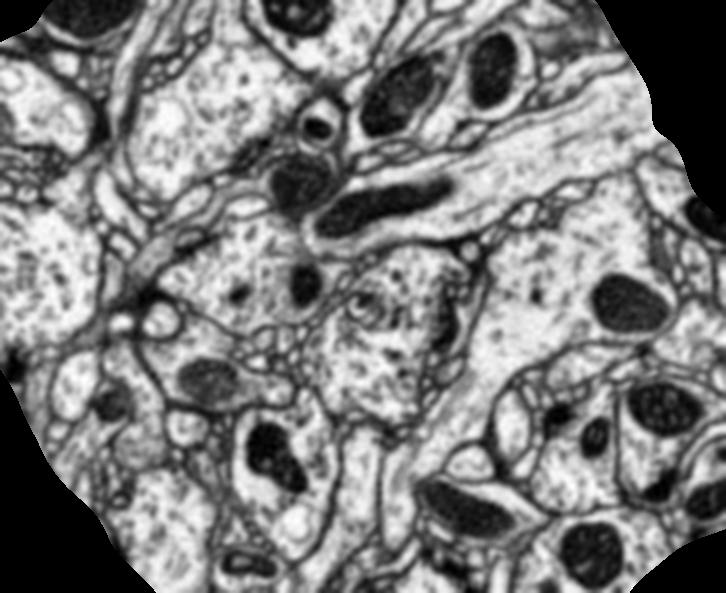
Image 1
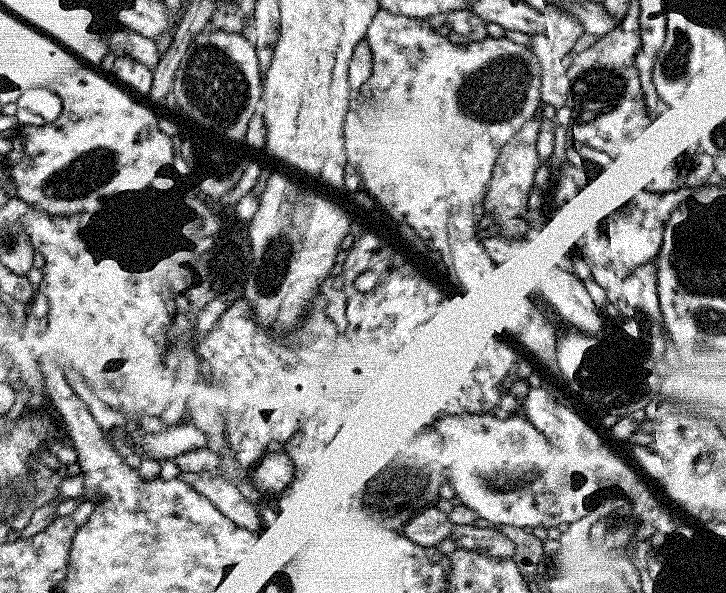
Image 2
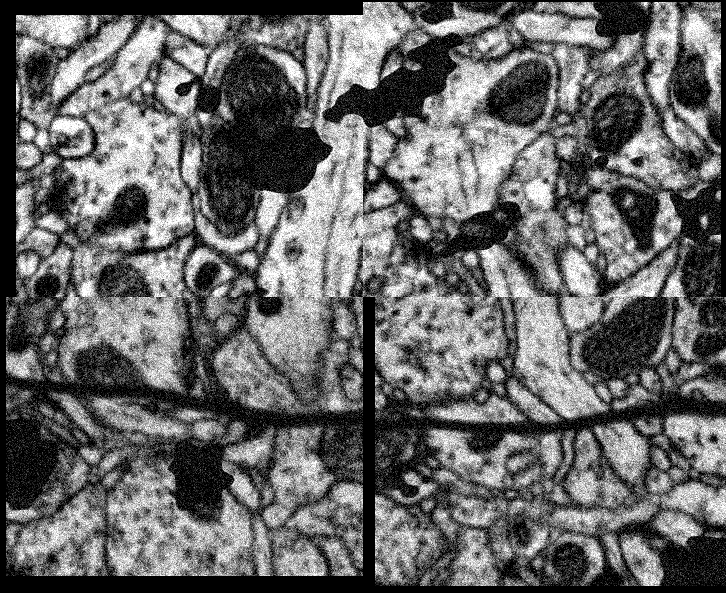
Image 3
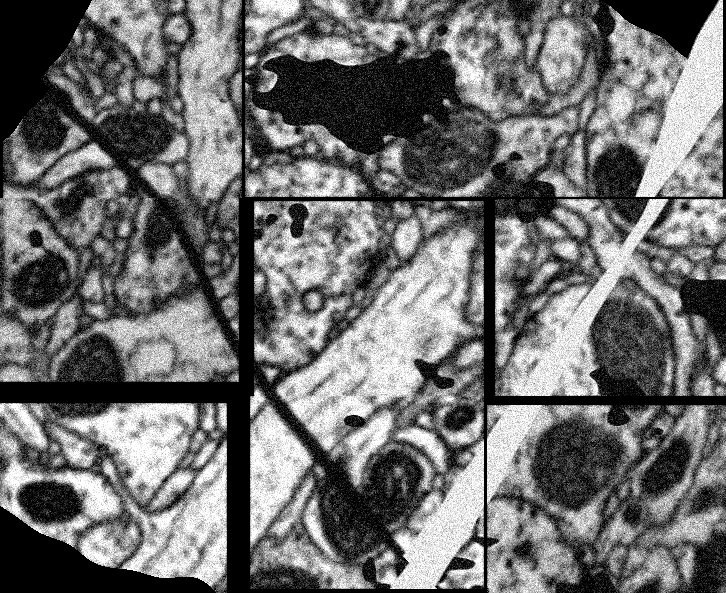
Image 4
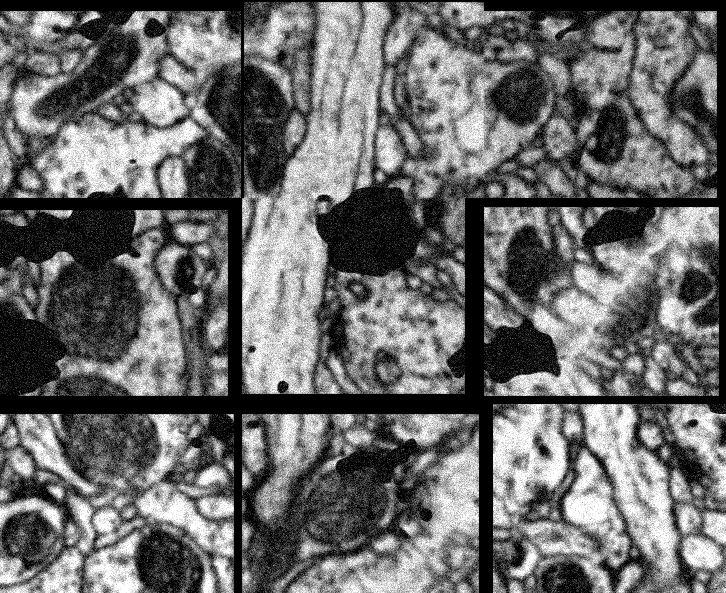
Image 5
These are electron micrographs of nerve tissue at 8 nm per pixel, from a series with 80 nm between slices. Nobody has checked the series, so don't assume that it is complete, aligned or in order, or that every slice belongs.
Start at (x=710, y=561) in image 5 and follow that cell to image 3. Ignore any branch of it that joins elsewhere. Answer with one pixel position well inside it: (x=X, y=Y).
(x=682, y=532)

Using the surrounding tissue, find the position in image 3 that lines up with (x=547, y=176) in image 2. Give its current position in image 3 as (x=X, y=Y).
(x=570, y=169)

